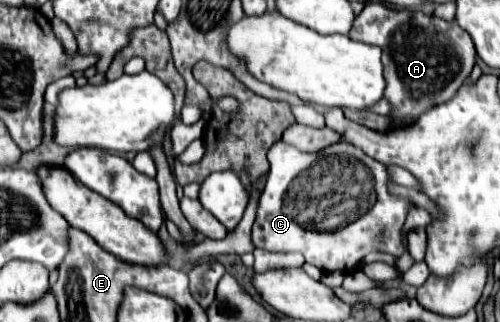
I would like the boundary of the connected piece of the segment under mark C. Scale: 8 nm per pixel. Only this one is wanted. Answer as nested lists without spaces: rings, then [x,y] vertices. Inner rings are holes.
[[[279,140],[271,146],[267,160],[271,168],[251,232],[255,248],[263,248],[267,252],[301,252],[307,264],[313,264],[323,272],[341,274],[355,272],[369,252],[387,252],[395,258],[405,252],[403,226],[413,200],[407,196],[397,196],[389,190],[391,176],[385,164],[369,158],[363,150],[349,146],[345,140],[313,154],[301,152]]]

